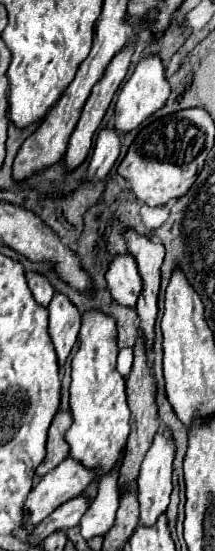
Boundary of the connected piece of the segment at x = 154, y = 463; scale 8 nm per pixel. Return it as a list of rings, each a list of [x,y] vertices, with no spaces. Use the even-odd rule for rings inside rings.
[[[170,432],[156,434],[138,478],[138,502],[140,502],[140,524],[154,526],[160,514],[166,512],[172,492],[172,460],[174,442]]]

